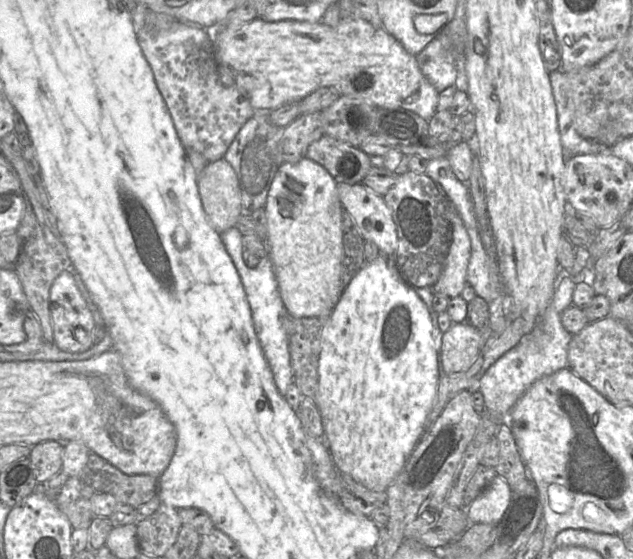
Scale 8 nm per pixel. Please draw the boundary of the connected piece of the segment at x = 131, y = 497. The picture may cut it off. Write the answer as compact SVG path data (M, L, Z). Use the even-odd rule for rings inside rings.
M94 452L88 455L80 479L96 493L109 493L120 505L127 504L135 509L158 494L158 477L127 475Z

